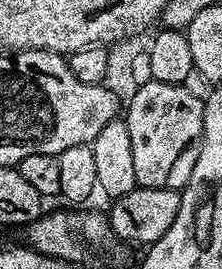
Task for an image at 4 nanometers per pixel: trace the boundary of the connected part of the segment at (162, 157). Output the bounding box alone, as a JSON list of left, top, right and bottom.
[123,80,204,189]

